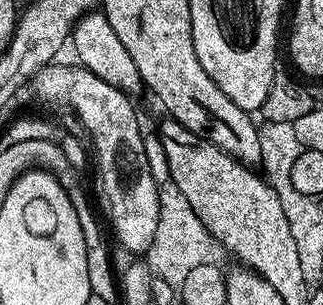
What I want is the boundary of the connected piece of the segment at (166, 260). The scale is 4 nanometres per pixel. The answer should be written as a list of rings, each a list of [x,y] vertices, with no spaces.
[[[153,162],[151,173],[157,181],[160,191],[159,223],[156,224],[155,235],[144,254],[144,262],[150,269],[154,280],[171,289],[179,289],[187,274],[199,266],[220,266],[227,258],[225,246],[205,226],[202,216],[190,203],[189,197],[183,195],[170,175],[166,163]]]

